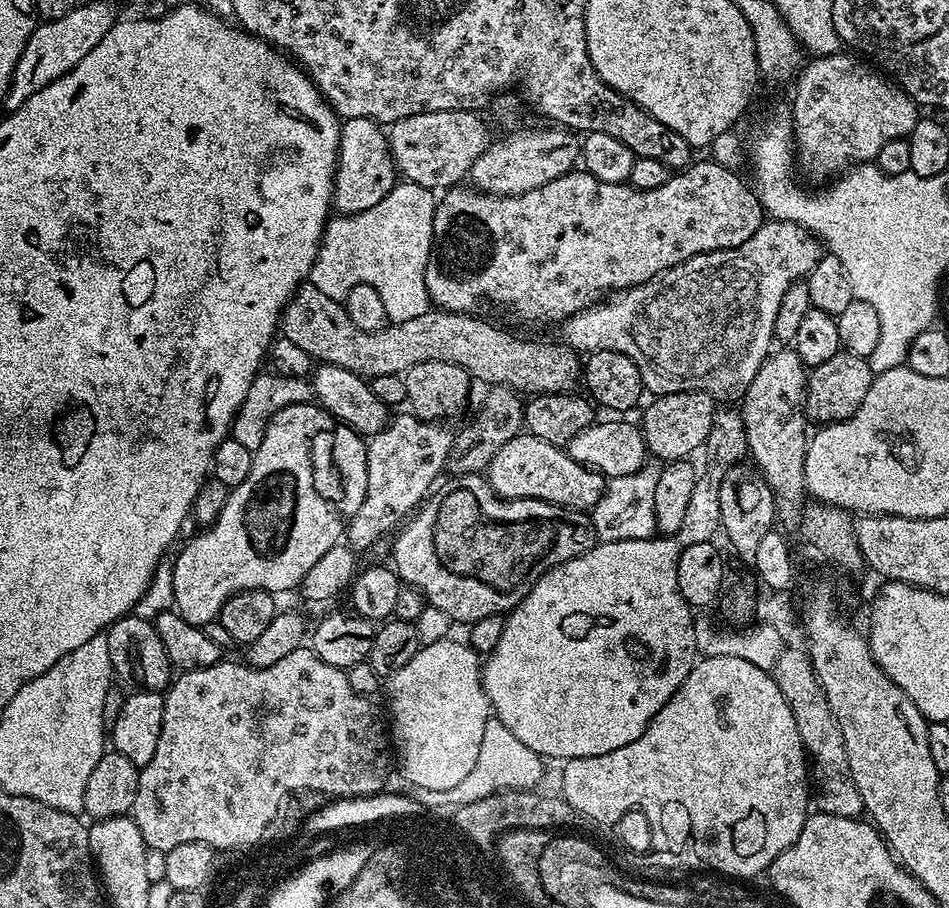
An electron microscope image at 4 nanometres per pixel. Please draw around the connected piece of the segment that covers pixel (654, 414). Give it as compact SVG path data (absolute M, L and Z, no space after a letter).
M671 392L657 396L651 402L644 417L638 420L638 427L644 433L644 444L653 457L657 456L660 462L683 460L707 445L718 407L717 397L708 392Z

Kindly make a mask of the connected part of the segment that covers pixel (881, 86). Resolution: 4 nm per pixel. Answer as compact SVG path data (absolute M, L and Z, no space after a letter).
M841 50L828 56L816 56L809 64L807 61L801 67L794 80L796 93L792 96L792 104L790 103L794 160L799 171L801 168L808 180L828 182L837 174L843 174L858 164L875 161L878 150L882 150L886 142L907 138L914 130L916 121L922 116L916 101L911 100L899 84L893 82L887 75L881 74L875 67L869 66L863 59L847 54L852 55Z

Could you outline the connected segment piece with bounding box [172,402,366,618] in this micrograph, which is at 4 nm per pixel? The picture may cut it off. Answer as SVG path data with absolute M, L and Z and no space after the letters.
M316 402L290 405L286 406L285 409L278 410L265 428L265 436L262 438L261 445L253 451L250 474L246 477L246 482L242 482L238 487L229 491L228 501L225 502L225 506L222 507L216 520L210 526L200 530L202 532L198 533L177 556L174 556L172 573L174 574L174 598L176 599L175 611L185 617L192 618L195 617L196 600L198 603L212 608L212 610L218 610L231 596L246 590L261 588L273 594L281 594L280 592L288 592L291 588L292 591L299 589L302 578L306 578L306 573L310 571L310 566L314 566L314 562L318 562L318 558L322 558L322 554L326 554L326 550L341 543L348 526L348 520L358 510L358 506L362 506L362 498L366 498L365 437L350 426L341 424L339 420L334 419L326 409L320 407L319 403Z

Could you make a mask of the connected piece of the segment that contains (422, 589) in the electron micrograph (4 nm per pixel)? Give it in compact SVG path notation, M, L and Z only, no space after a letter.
M480 474L446 480L425 499L406 526L395 533L390 564L407 587L420 592L431 607L445 612L453 622L461 620L465 626L471 626L482 618L490 618L490 614L511 612L544 573L586 554L598 543L587 511L541 500L504 500Z

